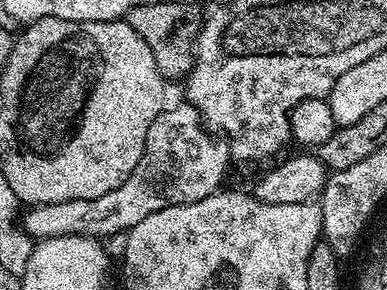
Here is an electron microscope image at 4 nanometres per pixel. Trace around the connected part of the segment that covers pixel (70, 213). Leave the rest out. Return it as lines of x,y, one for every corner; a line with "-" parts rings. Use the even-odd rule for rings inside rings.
181,102
165,107
164,111
150,122
150,131
146,134
146,146
134,174
122,182
110,194
93,200
75,200
74,202
54,202
37,204
23,213
24,232
39,242
55,236
95,236
107,238
119,232
138,226
146,214
154,214
163,208
198,202
221,187
224,175
228,172
230,157
228,145
204,127
200,111
194,105

